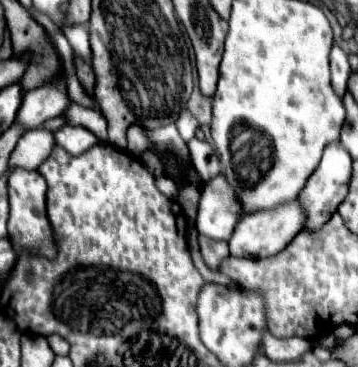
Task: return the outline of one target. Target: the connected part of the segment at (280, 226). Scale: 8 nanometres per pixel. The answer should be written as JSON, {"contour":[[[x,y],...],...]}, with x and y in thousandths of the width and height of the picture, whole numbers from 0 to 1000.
{"contour":[[[821,545],[810,556],[788,556],[765,572],[726,572],[726,578],[687,583],[682,594],[670,594],[670,605],[654,621],[648,649],[637,654],[642,692],[659,703],[749,703],[749,698],[765,698],[782,681],[793,681],[793,670],[804,670],[804,659],[844,627],[844,610],[849,610],[849,583],[838,572],[832,545]]]}

